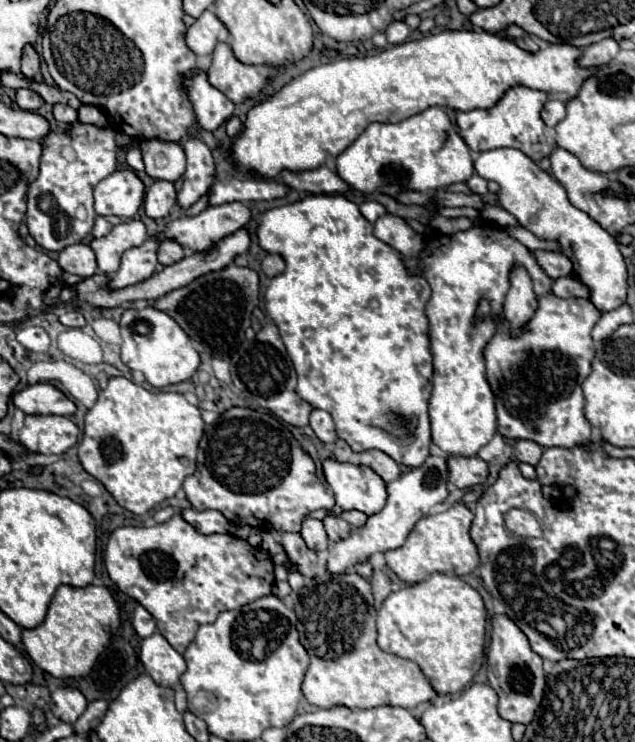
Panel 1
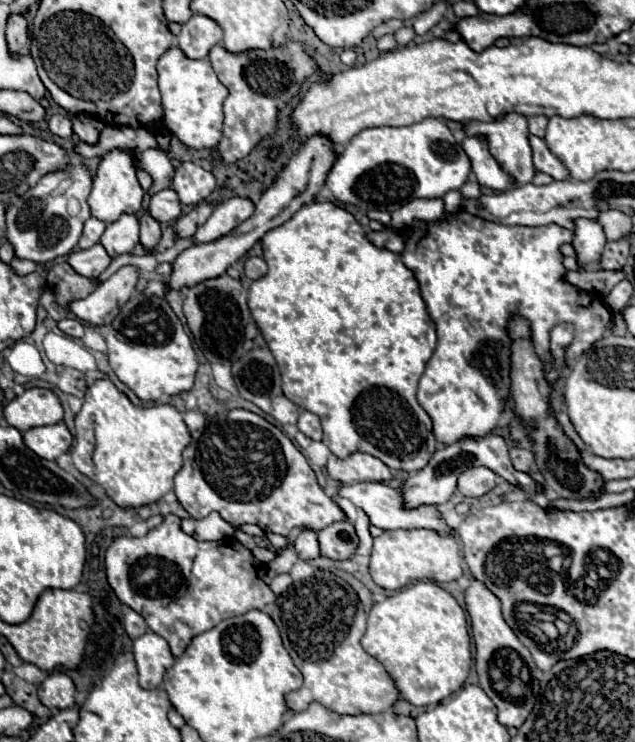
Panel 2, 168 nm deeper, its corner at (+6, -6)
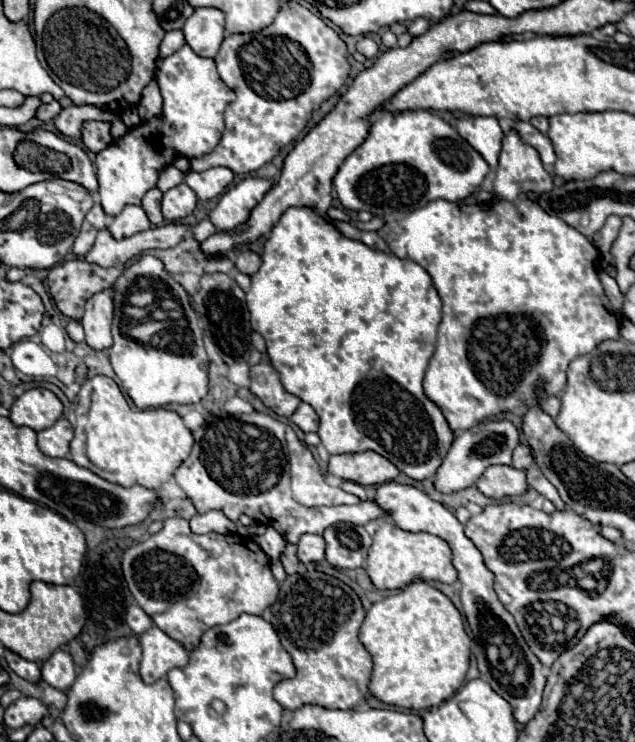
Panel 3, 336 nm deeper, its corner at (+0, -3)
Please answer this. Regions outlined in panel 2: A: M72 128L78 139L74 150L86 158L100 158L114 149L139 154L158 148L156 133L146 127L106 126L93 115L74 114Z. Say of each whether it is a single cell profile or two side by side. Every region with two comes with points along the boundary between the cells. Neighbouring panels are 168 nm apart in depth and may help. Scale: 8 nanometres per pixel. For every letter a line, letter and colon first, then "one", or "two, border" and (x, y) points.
A: two, border (106, 127), (100, 132), (98, 140), (94, 144), (78, 140)

